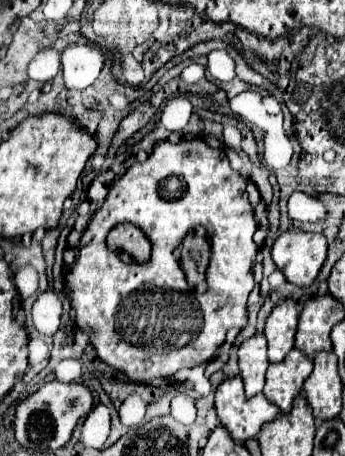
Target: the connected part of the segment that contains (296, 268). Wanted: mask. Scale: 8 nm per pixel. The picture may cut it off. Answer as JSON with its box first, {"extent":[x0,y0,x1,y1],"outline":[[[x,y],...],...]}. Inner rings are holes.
{"extent":[271,230,327,288],"outline":[[[287,230],[275,240],[271,256],[287,282],[305,288],[313,284],[327,258],[327,240],[323,234]]]}

